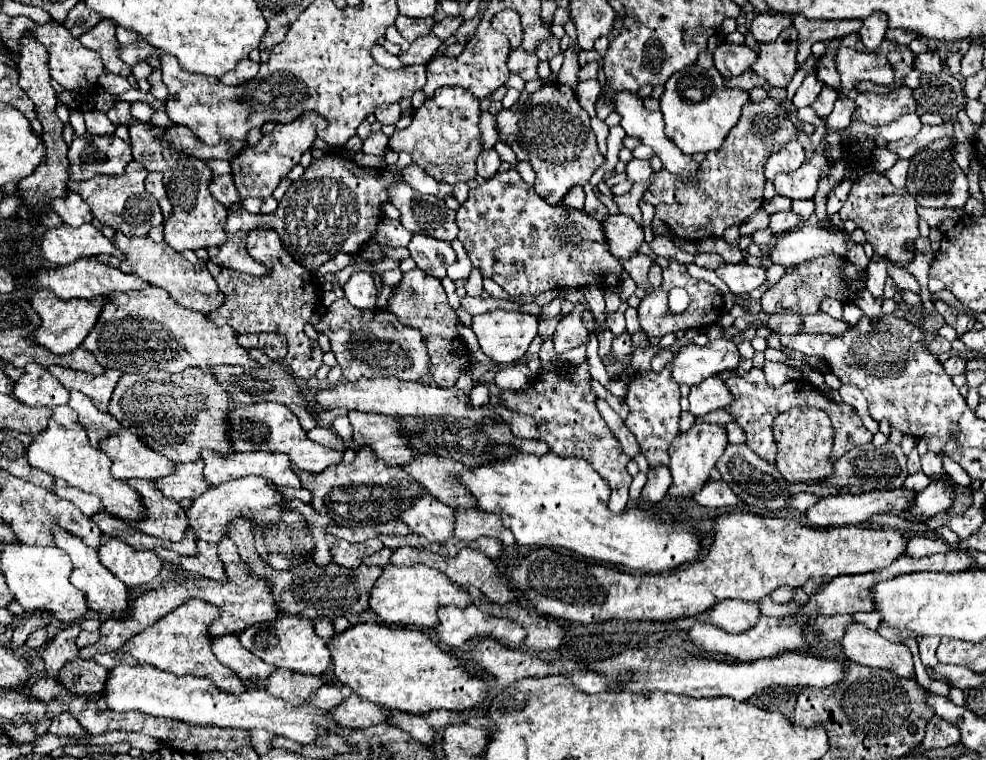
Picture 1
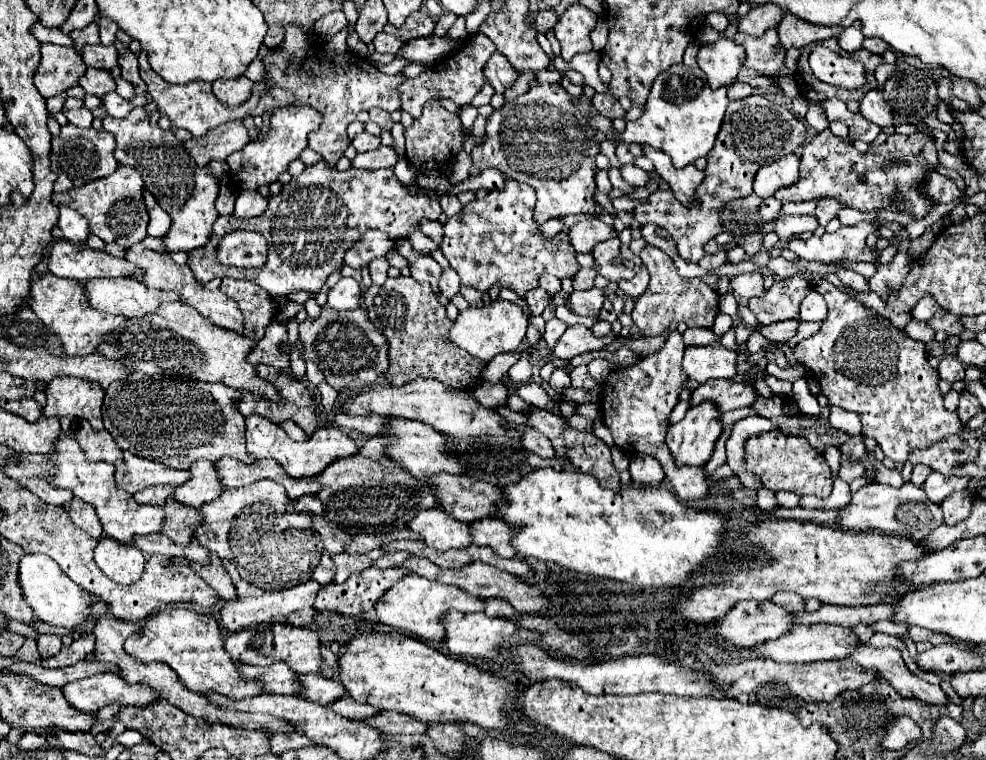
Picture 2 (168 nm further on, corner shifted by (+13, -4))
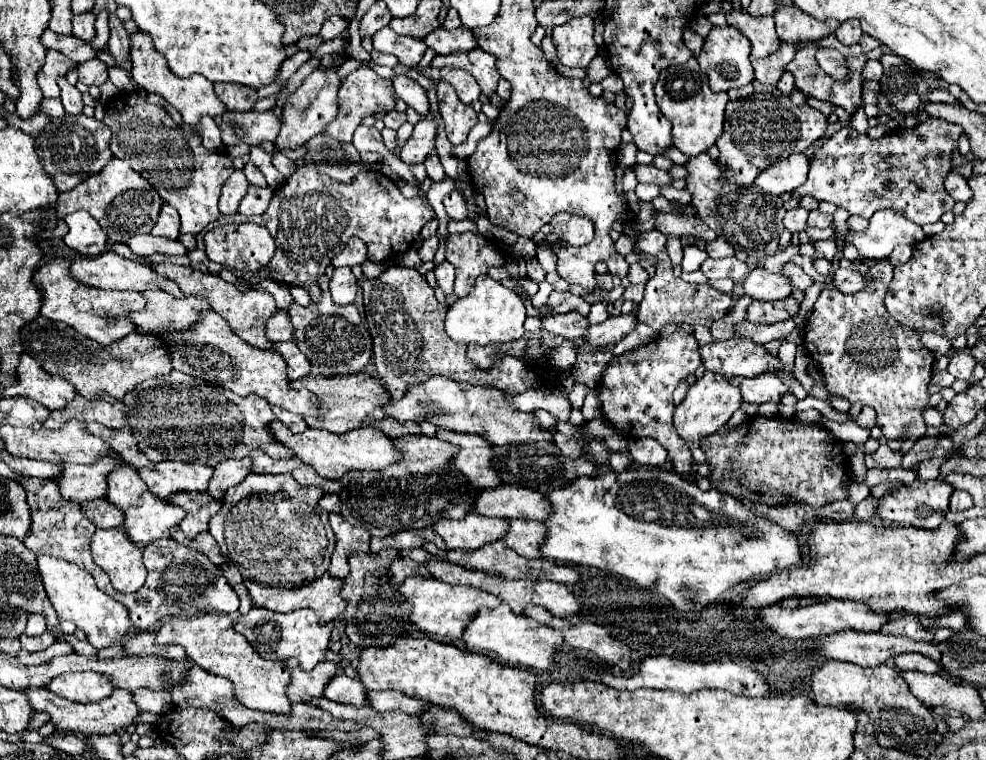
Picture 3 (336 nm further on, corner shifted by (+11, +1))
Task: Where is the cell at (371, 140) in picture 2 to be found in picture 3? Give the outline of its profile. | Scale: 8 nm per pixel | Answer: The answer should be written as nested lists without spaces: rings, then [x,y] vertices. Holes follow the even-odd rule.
[[[360,125],[356,131],[354,131],[354,139],[352,139],[352,145],[358,149],[358,151],[376,151],[384,157],[390,157],[390,151],[388,147],[384,145],[382,141],[382,135],[376,127],[366,127],[366,125]]]

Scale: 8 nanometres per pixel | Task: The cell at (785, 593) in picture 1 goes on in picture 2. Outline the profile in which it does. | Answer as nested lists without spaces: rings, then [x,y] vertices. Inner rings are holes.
[[[778,592],[778,594],[774,594],[772,602],[790,612],[800,612],[800,610],[804,610],[804,604],[806,604],[806,600],[794,592]]]

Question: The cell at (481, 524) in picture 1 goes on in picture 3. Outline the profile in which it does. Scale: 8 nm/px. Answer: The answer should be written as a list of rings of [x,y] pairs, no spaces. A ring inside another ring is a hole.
[[[508,519],[508,531],[502,537],[506,547],[514,549],[518,555],[528,559],[538,559],[540,551],[536,547],[540,545],[540,539],[544,537],[544,523],[530,521],[530,519]]]

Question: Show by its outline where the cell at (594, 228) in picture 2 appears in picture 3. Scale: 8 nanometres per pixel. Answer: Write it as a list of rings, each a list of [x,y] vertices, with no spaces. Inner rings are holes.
[[[560,213],[552,219],[552,227],[562,241],[574,247],[586,245],[594,237],[594,223],[588,217],[580,217],[580,215]]]

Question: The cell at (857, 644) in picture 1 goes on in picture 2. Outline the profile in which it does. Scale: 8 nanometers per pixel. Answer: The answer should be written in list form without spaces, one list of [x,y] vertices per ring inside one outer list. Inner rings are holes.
[[[860,644],[850,658],[864,668],[878,670],[882,680],[886,680],[904,698],[918,698],[934,706],[950,704],[950,698],[938,684],[930,684],[906,668],[896,648],[874,648],[870,644]]]

